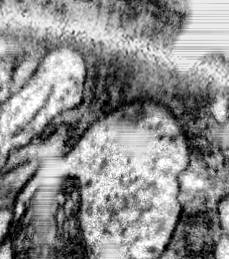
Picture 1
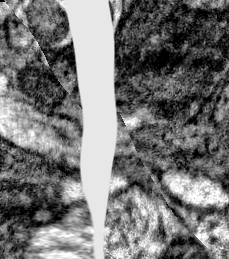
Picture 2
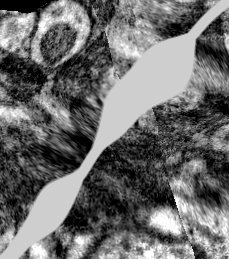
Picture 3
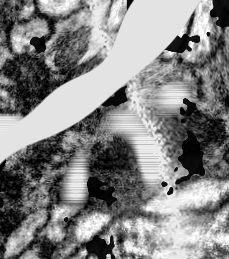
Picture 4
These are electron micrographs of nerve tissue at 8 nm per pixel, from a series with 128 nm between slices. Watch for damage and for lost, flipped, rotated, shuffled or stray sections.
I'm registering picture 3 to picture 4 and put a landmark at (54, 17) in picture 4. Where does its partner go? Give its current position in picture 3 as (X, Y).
(39, 19)

